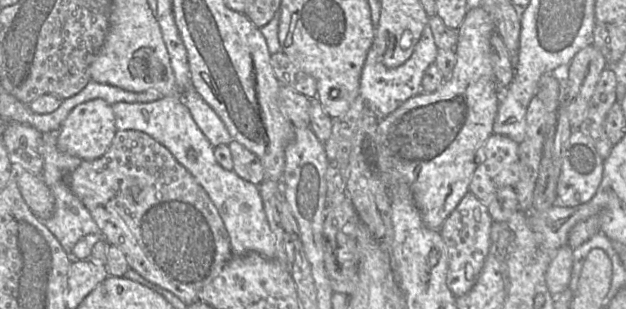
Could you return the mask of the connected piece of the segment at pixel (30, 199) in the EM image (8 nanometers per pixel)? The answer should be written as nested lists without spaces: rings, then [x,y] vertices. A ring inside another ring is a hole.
[[[24,170],[16,183],[23,200],[40,221],[52,216],[54,197],[49,187],[41,179],[41,175]]]

